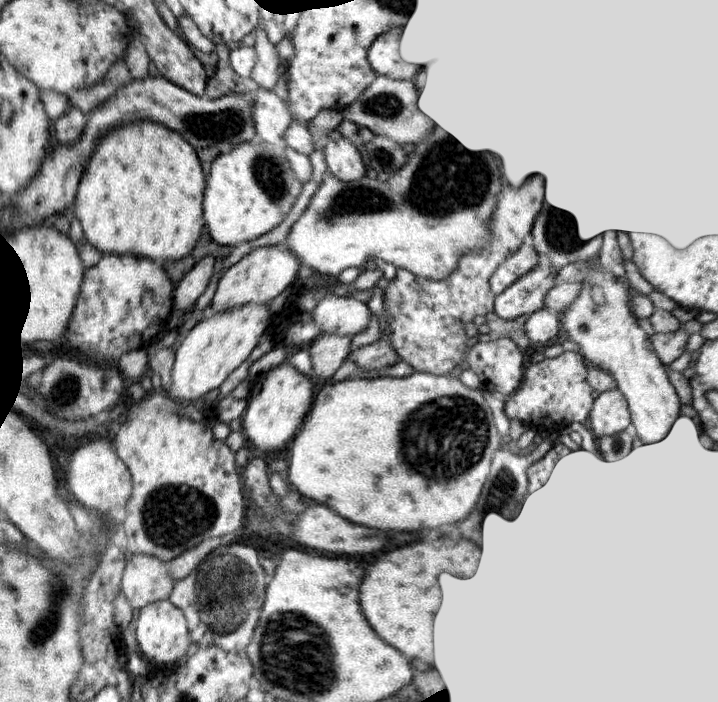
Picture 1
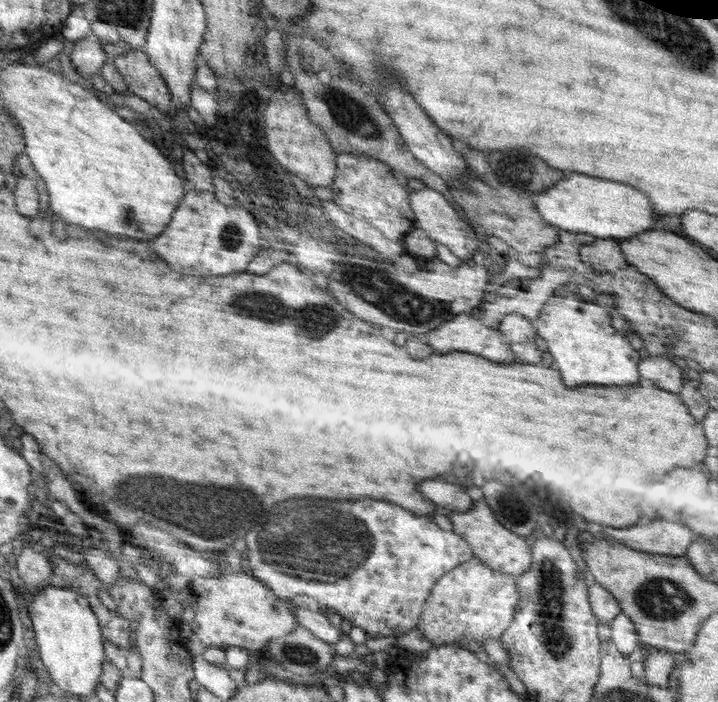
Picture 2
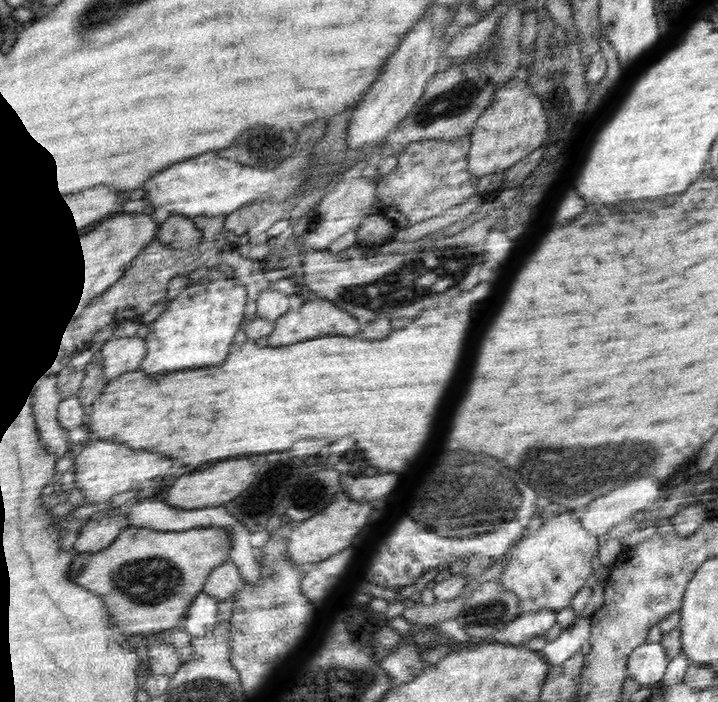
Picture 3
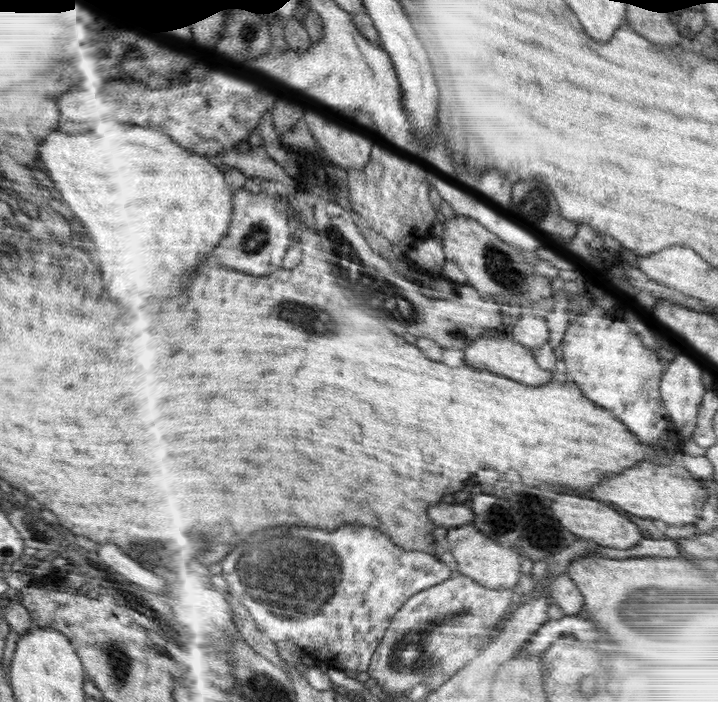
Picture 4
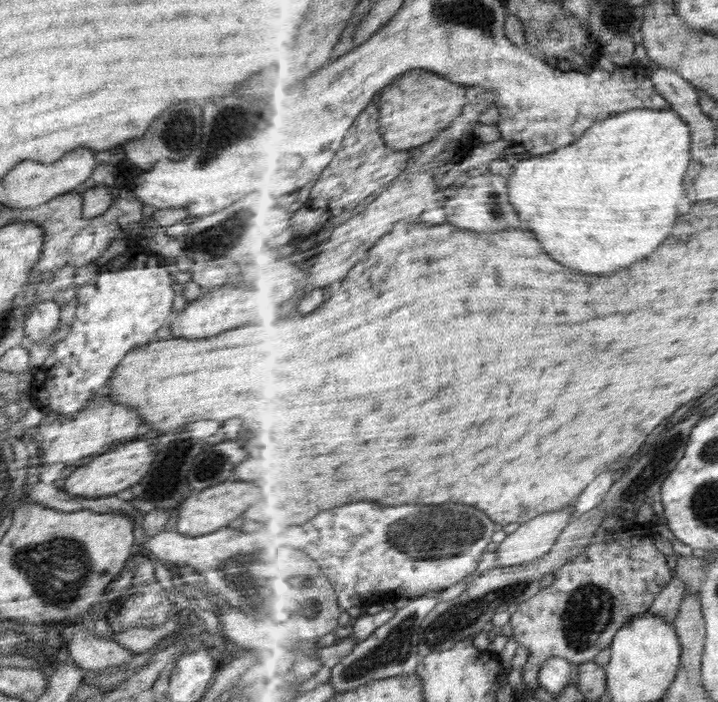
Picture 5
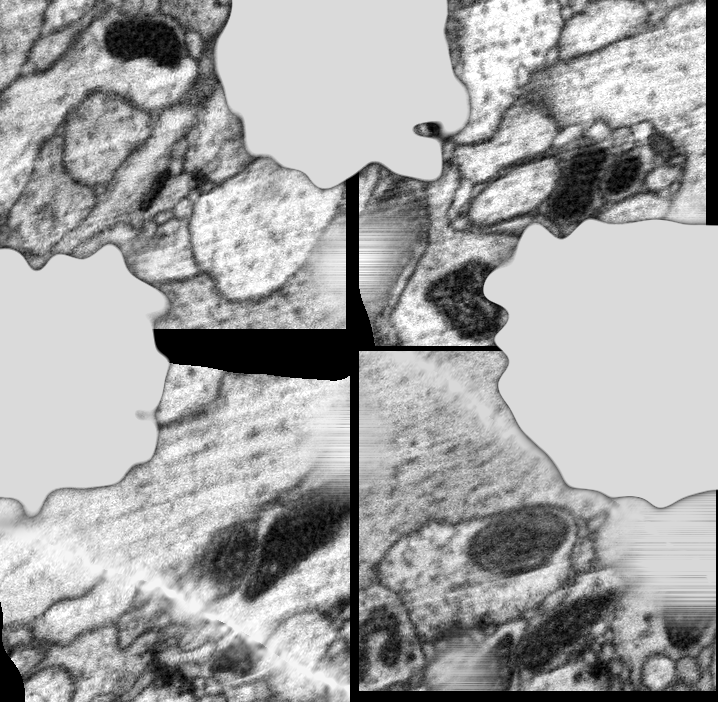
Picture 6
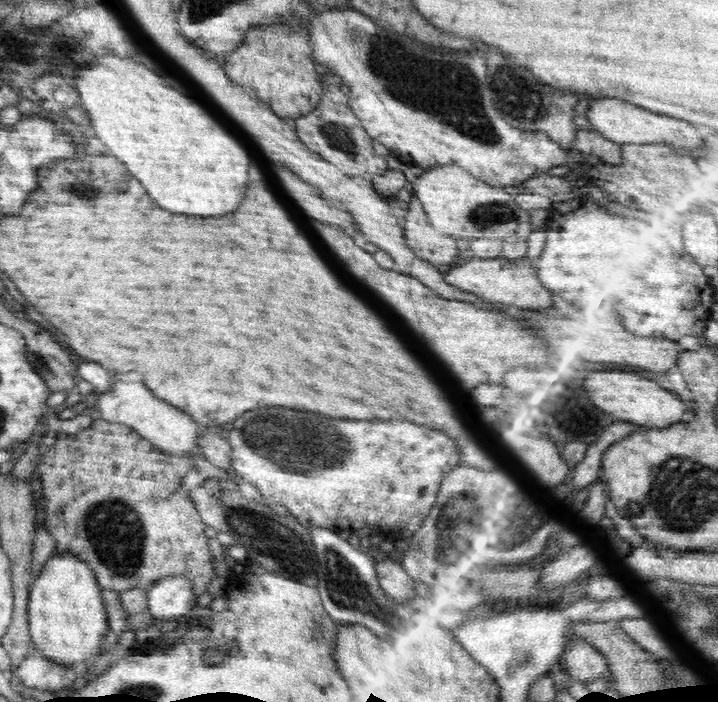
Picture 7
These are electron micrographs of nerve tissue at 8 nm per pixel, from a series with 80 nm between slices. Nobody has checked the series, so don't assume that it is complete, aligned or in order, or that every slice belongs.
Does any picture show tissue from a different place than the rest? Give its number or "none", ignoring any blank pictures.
1

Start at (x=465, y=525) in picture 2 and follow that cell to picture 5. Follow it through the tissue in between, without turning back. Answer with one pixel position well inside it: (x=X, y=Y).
(x=215, y=506)

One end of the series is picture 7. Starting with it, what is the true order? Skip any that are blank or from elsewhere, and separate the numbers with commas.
7, 6, 5, 4, 3, 2

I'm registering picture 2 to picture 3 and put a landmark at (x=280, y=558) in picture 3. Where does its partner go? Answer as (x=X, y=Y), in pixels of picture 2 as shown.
(x=547, y=571)

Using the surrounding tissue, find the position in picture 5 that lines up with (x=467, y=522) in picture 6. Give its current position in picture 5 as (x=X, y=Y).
(x=398, y=509)

